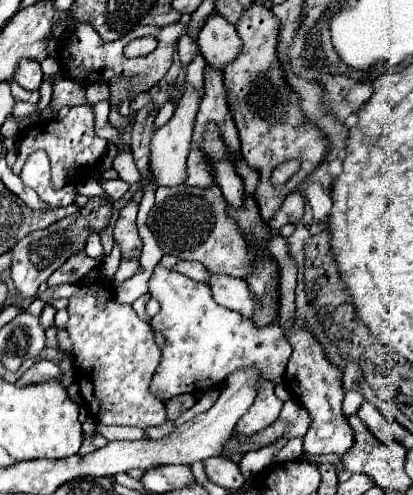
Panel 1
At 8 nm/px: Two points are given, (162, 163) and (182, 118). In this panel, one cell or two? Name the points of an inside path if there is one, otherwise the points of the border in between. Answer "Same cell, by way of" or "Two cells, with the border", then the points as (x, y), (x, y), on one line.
Same cell, by way of (171, 139)

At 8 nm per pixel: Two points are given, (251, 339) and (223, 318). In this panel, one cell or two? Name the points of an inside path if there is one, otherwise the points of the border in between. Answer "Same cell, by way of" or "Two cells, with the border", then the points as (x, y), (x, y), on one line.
Same cell, by way of (230, 343)

